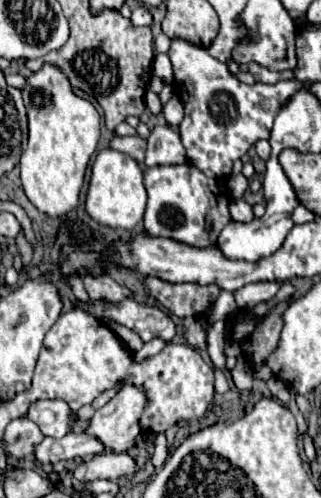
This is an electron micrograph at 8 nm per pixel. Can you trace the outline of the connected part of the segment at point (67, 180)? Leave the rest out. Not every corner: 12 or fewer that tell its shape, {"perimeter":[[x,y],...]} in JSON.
{"perimeter":[[44,63],[20,91],[24,193],[42,213],[78,203],[100,115]]}

